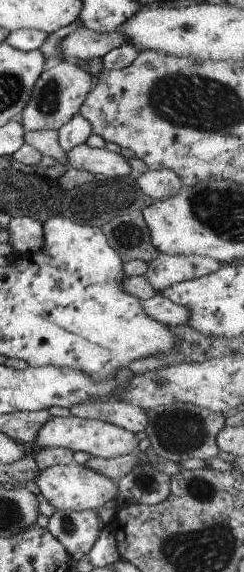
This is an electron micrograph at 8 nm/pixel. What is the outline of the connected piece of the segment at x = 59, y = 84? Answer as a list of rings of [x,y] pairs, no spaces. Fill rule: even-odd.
[[[58,61],[49,64],[33,85],[31,98],[18,117],[21,126],[26,130],[57,130],[78,113],[79,107],[86,99],[92,87],[91,75],[85,67],[74,62]]]

